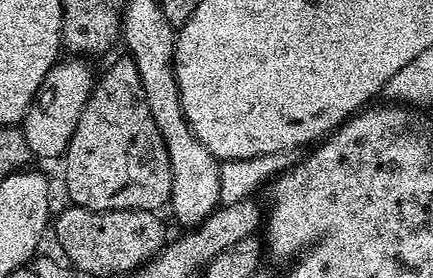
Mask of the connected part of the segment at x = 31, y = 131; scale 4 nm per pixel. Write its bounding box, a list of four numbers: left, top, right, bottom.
[20,57,95,160]

